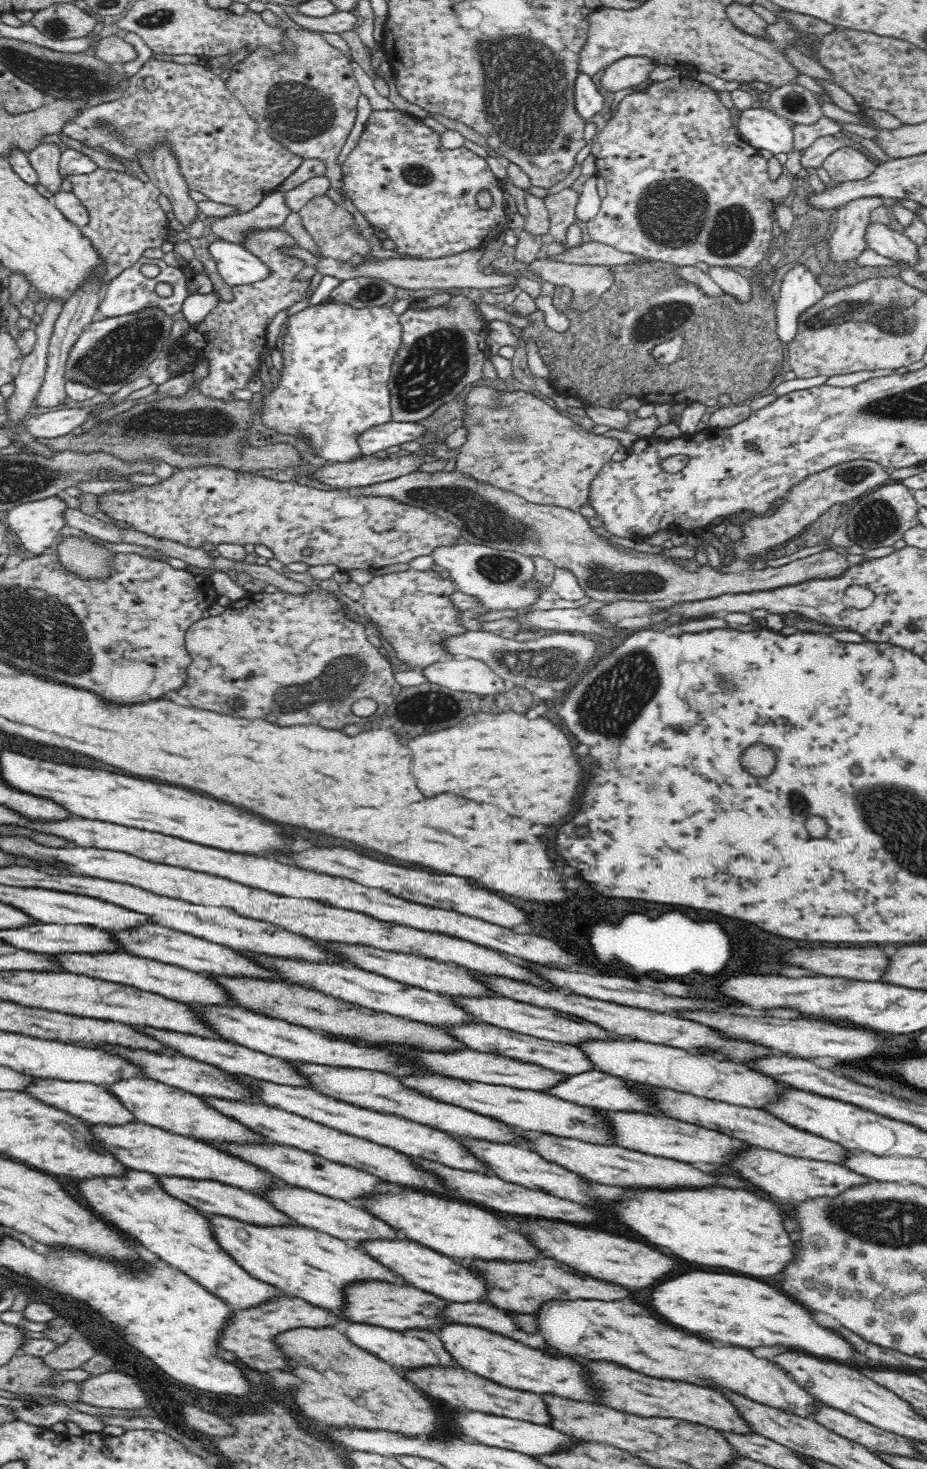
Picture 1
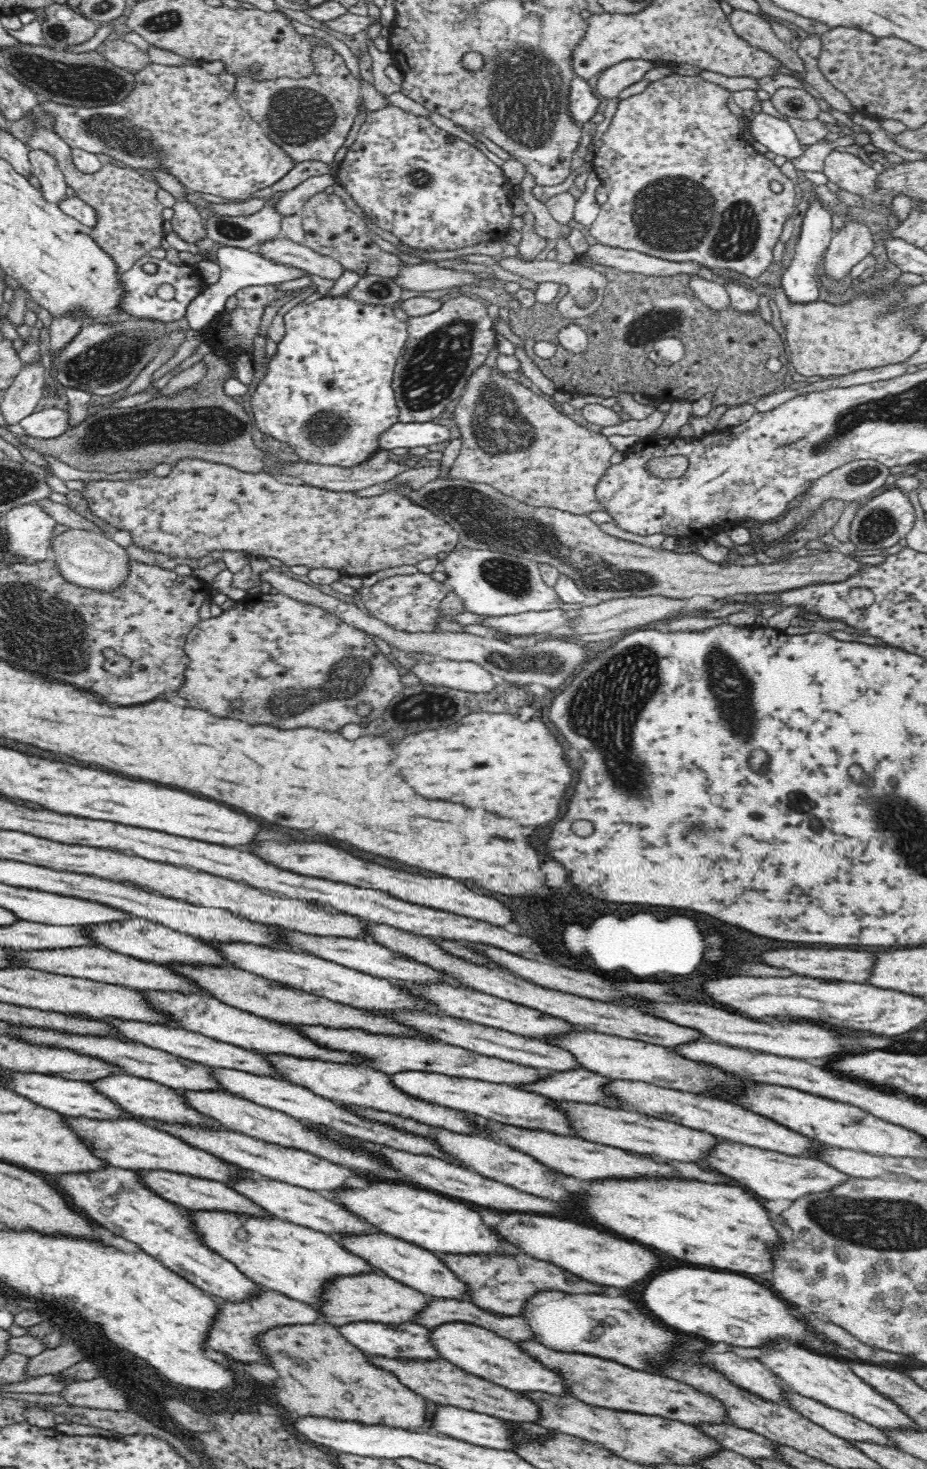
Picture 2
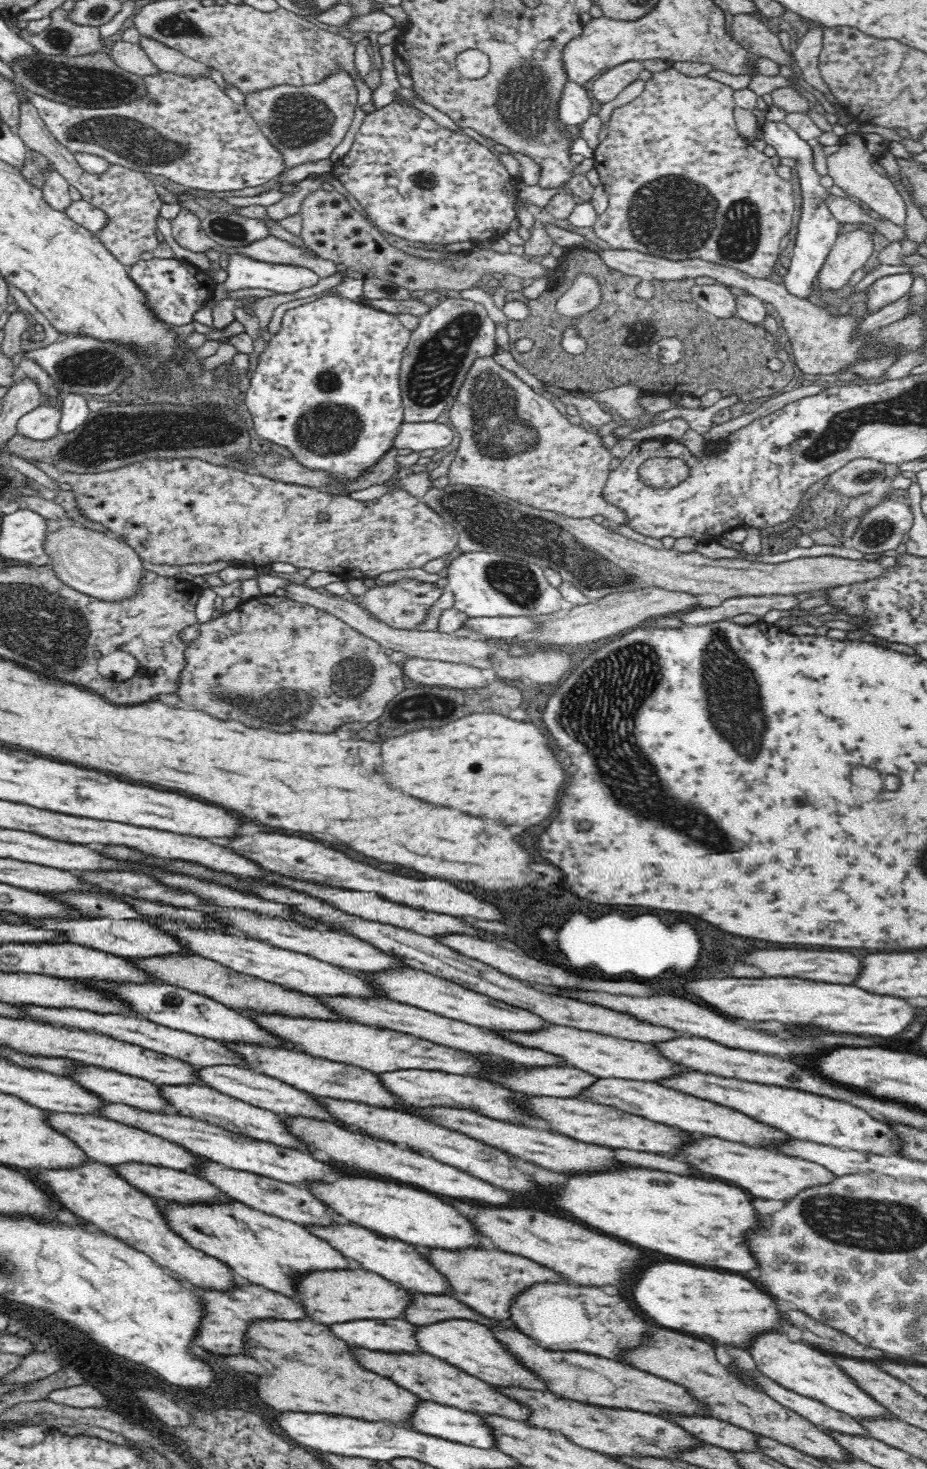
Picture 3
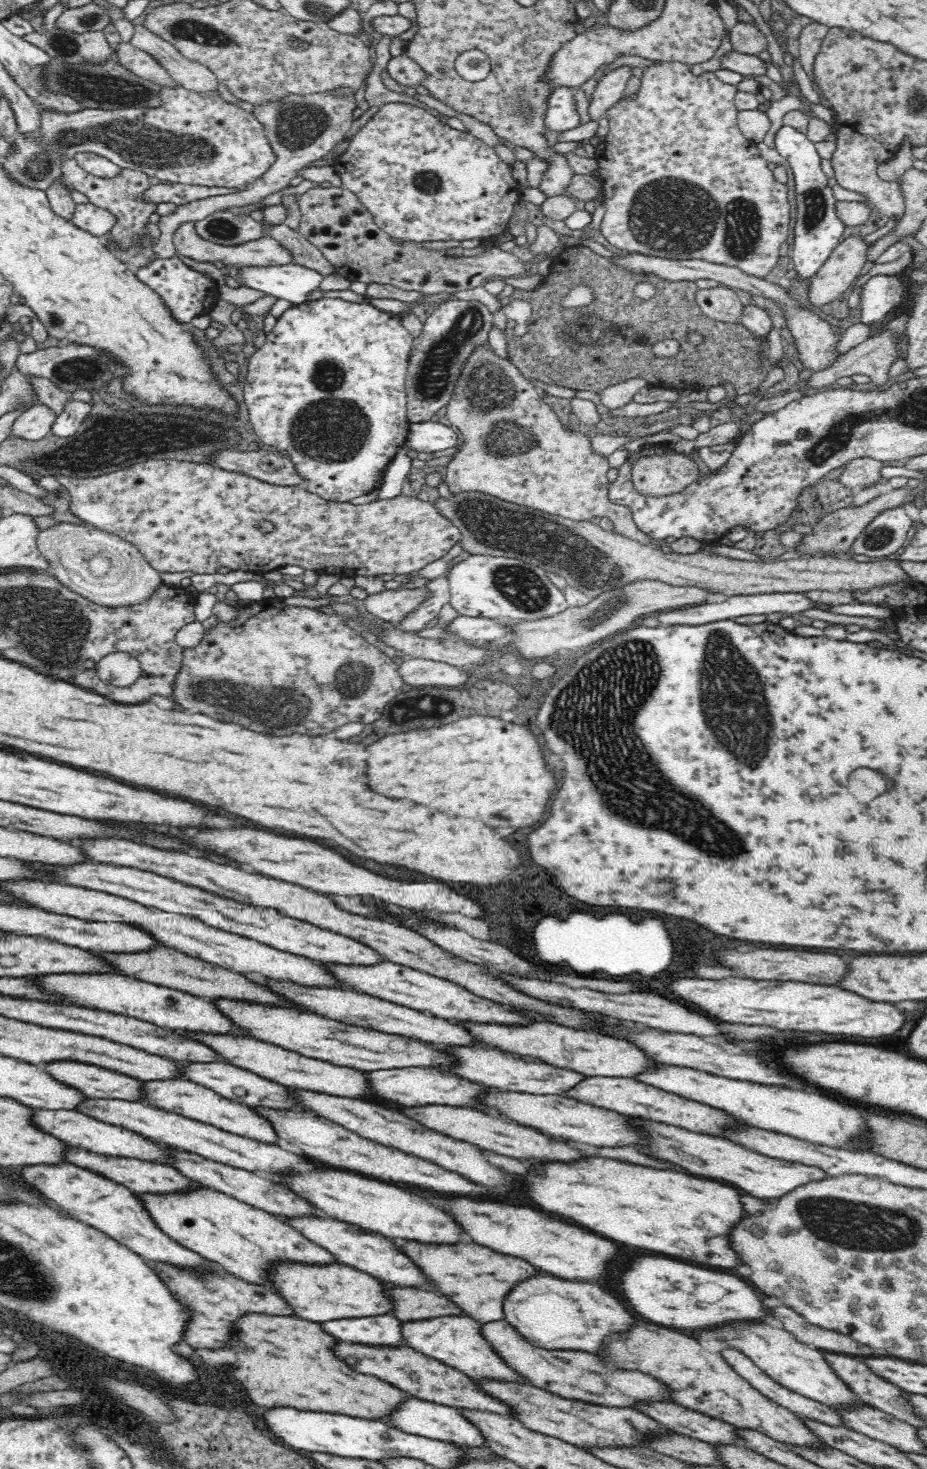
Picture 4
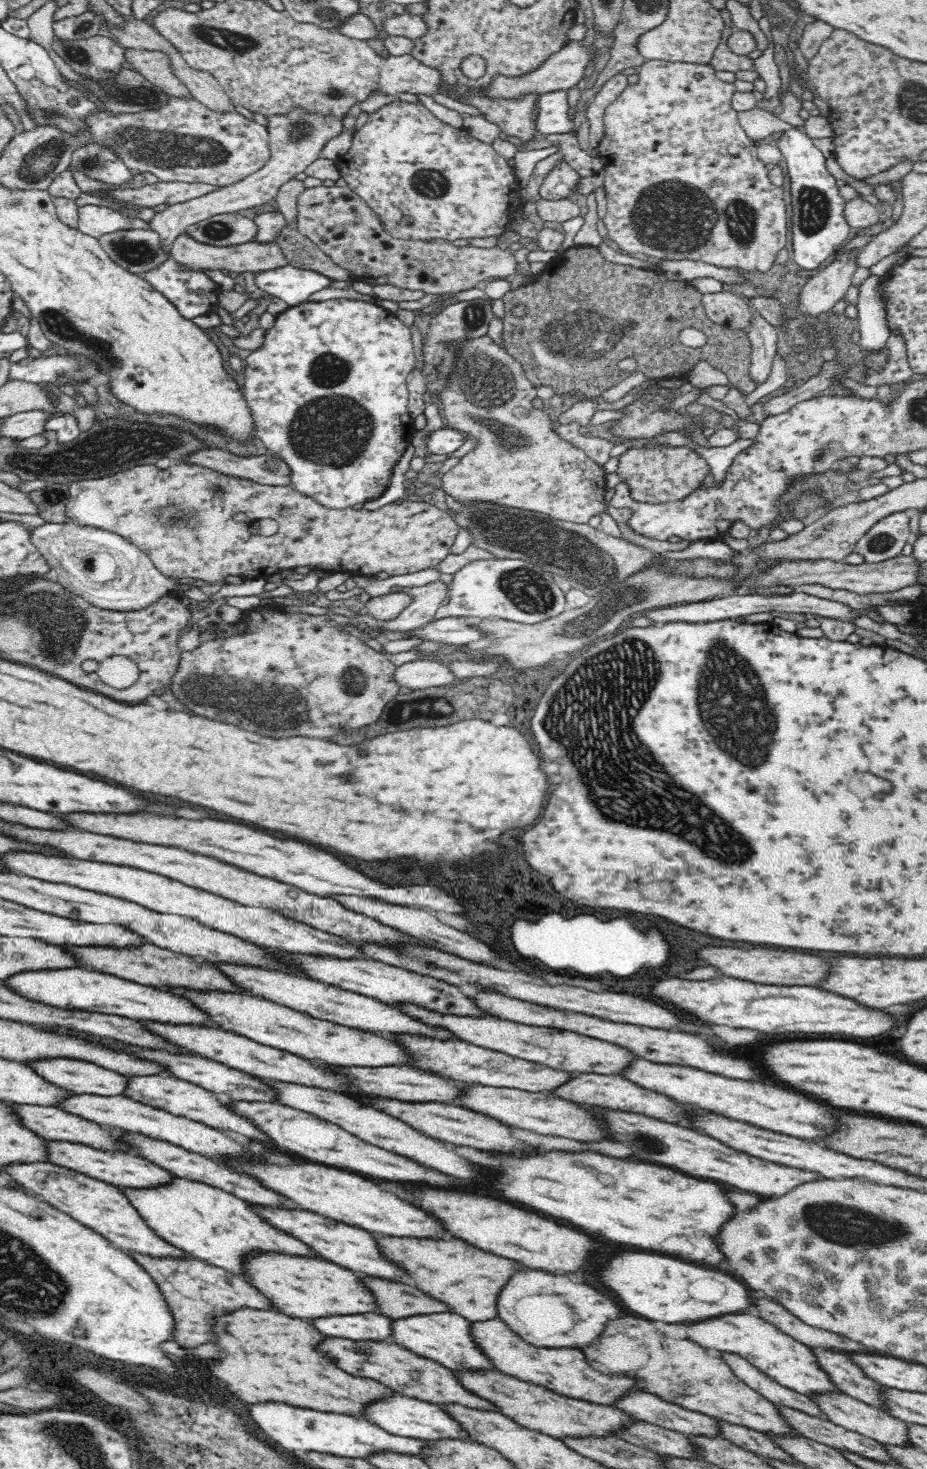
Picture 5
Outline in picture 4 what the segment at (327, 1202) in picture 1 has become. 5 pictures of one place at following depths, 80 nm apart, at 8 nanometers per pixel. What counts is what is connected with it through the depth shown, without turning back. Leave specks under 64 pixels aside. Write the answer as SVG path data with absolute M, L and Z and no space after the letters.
M174 1148L171 1166L178 1169L184 1176L198 1181L204 1187L210 1187L215 1191L236 1198L240 1202L248 1203L250 1206L260 1208L260 1210L270 1212L270 1214L276 1216L284 1216L284 1218L298 1218L298 1216L318 1216L318 1218L322 1218L322 1216L326 1216L326 1214L320 1214L320 1210L316 1210L314 1206L310 1206L310 1202L306 1202L304 1198L298 1198L296 1192L288 1190L288 1186L284 1186L284 1184L278 1184L278 1182L266 1180L266 1178L258 1178L252 1172L226 1166L188 1151Z

